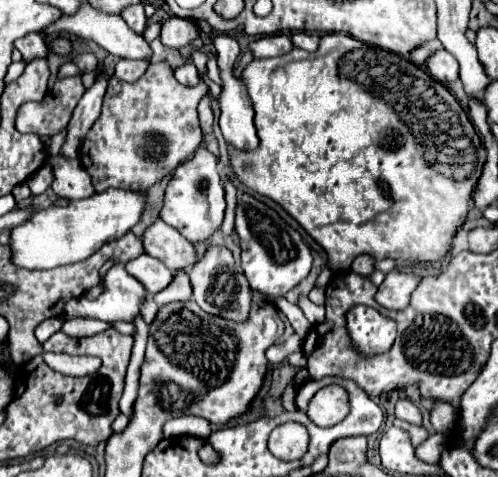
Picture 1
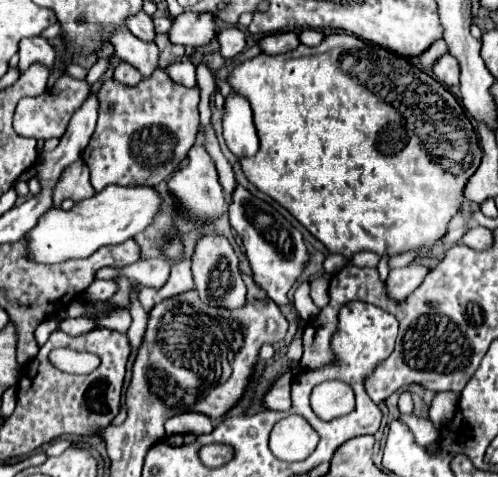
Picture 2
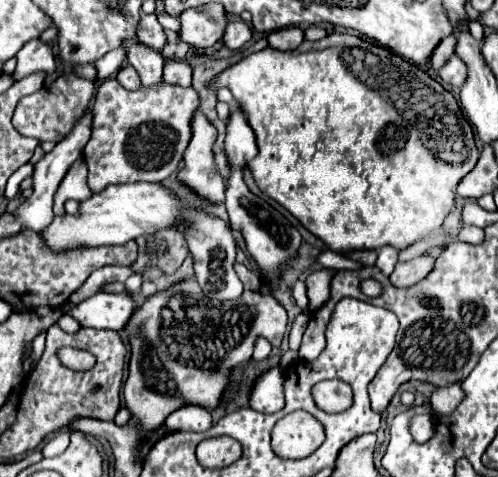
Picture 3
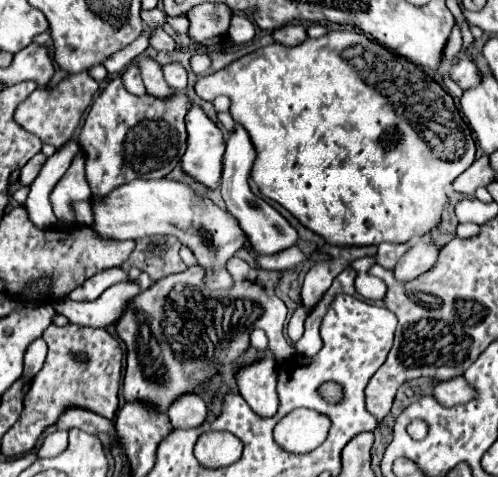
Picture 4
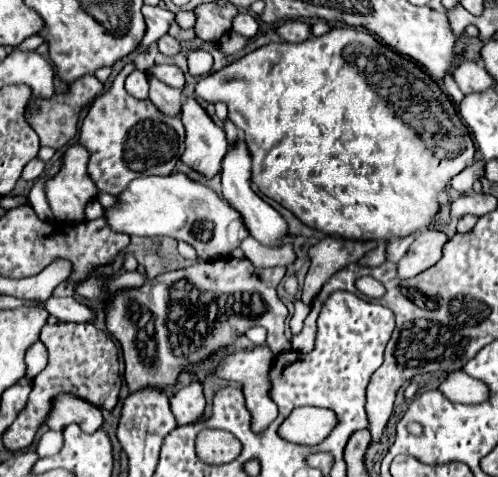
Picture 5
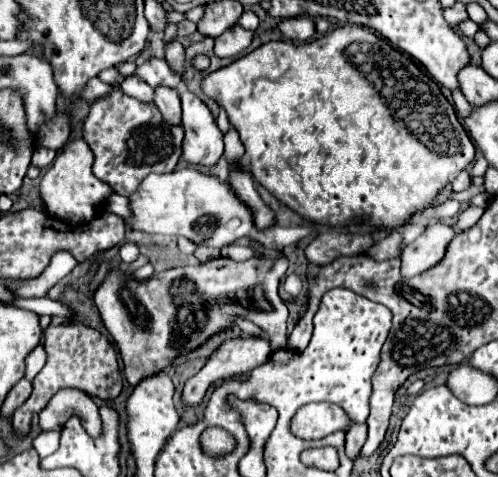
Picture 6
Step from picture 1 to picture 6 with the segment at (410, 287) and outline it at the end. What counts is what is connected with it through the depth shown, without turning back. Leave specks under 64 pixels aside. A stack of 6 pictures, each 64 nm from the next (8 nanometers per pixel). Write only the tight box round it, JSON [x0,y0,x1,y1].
[402,224,456,276]

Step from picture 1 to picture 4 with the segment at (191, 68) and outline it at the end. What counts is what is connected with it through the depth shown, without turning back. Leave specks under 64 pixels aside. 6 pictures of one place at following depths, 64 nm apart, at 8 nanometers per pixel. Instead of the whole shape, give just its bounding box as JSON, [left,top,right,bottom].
[162,64,186,92]

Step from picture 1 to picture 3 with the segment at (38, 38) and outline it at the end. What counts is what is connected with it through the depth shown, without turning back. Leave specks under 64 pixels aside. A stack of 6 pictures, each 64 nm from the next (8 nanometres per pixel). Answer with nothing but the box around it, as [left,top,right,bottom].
[12,40,54,80]

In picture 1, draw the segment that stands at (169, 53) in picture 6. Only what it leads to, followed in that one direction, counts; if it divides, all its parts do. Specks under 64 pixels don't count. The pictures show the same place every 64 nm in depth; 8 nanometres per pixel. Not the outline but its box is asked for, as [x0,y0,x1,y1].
[122,4,146,36]

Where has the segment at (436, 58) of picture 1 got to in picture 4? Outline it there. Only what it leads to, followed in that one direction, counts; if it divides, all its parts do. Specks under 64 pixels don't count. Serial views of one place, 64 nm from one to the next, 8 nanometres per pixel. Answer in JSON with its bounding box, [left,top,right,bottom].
[450,56,482,90]

